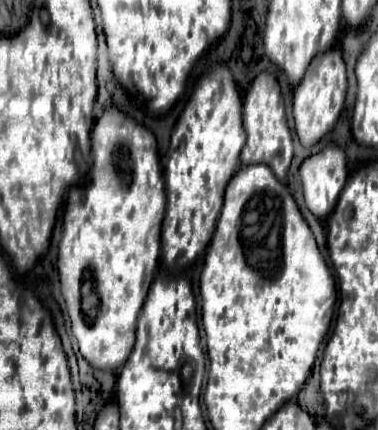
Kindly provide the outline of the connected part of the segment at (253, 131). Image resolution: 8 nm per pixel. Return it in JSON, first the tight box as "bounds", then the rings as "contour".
{"bounds":[241,73,293,181],"contour":[[[259,73],[253,79],[251,87],[247,89],[243,99],[243,129],[247,133],[247,141],[245,141],[245,147],[241,149],[241,163],[243,165],[265,163],[271,167],[271,171],[275,173],[279,181],[285,181],[285,175],[289,171],[291,157],[293,157],[293,141],[291,141],[291,131],[287,127],[287,119],[285,119],[281,89],[273,75]]]}

